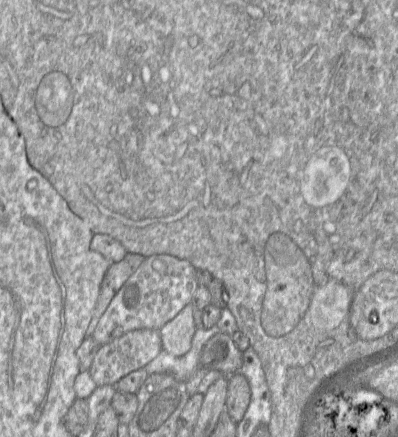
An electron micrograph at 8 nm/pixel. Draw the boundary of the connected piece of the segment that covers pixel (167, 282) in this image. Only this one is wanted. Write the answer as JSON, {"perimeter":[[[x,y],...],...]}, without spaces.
{"perimeter":[[[158,254],[144,259],[138,269],[127,279],[111,300],[93,333],[102,346],[138,329],[160,329],[190,304],[198,289],[196,268],[187,260],[168,254]]]}

